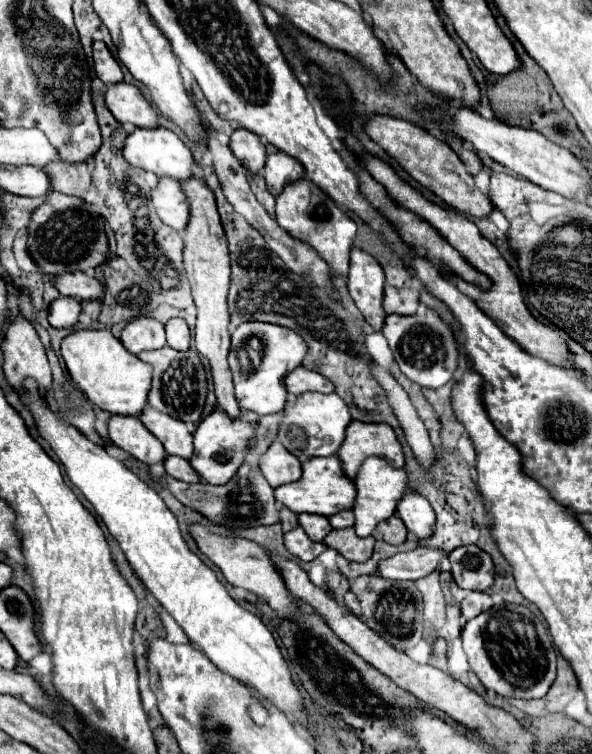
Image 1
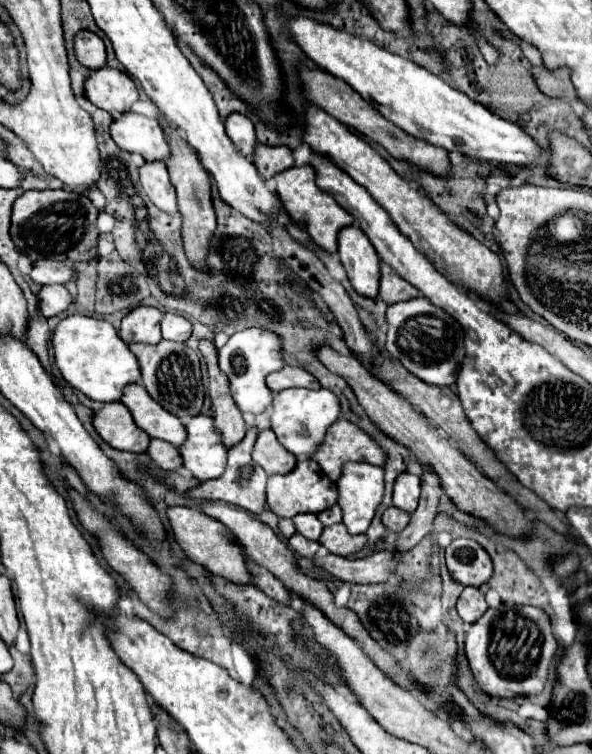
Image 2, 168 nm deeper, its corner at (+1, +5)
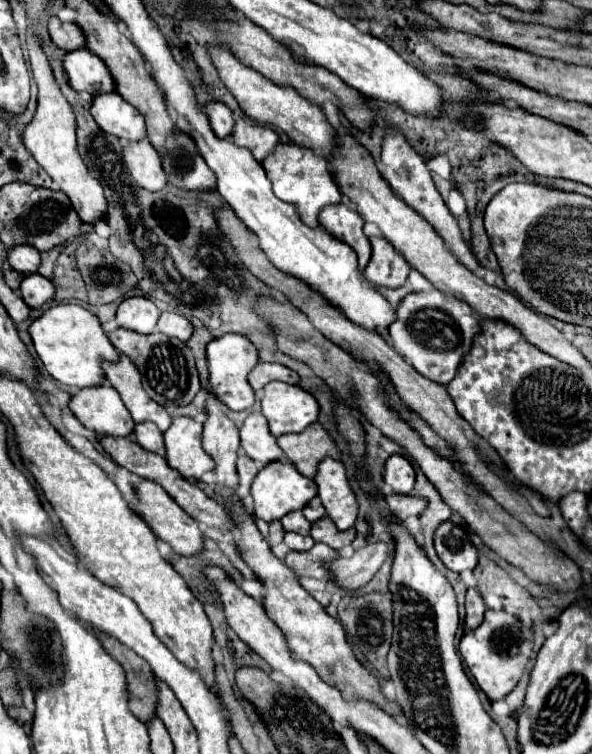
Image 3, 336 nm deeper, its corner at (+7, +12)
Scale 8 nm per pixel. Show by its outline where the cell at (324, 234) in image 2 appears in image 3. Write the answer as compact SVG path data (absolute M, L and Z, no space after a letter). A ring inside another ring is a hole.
M279 144L279 148L269 154L263 160L263 168L273 182L273 192L279 200L291 202L297 206L301 220L309 226L315 228L319 226L319 212L329 206L341 202L341 192L337 184L333 182L333 176L327 170L327 160L317 156L313 150L295 146L295 144Z

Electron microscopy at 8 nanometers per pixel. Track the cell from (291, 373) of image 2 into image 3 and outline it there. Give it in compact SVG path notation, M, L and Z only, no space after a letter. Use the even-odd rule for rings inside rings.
M259 362L251 374L249 374L249 384L255 388L255 390L261 390L265 384L273 382L273 380L281 380L281 382L289 382L289 384L297 384L299 382L299 376L291 370L291 368L285 368L281 364L271 364L271 362Z

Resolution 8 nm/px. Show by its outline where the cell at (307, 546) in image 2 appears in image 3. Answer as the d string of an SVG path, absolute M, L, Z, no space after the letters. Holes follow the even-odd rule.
M287 532L287 534L285 534L285 544L287 544L291 550L303 552L303 550L313 548L315 542L313 542L311 536L301 536L301 534L297 534L297 532Z

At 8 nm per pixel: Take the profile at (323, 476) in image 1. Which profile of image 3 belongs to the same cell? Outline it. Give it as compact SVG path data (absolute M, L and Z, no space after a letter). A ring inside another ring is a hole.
M289 462L267 464L255 476L253 486L251 486L251 496L255 502L255 516L265 522L281 520L285 514L289 514L293 510L301 510L315 494L317 494L317 486L313 484L313 480L301 476L301 472L297 472L297 468L293 468L293 464L289 464Z

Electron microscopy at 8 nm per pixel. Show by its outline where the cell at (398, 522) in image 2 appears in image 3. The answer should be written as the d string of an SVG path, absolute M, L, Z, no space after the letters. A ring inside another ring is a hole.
M387 494L385 502L387 502L389 512L397 520L405 520L409 516L419 516L427 506L425 498L417 498L411 494Z

